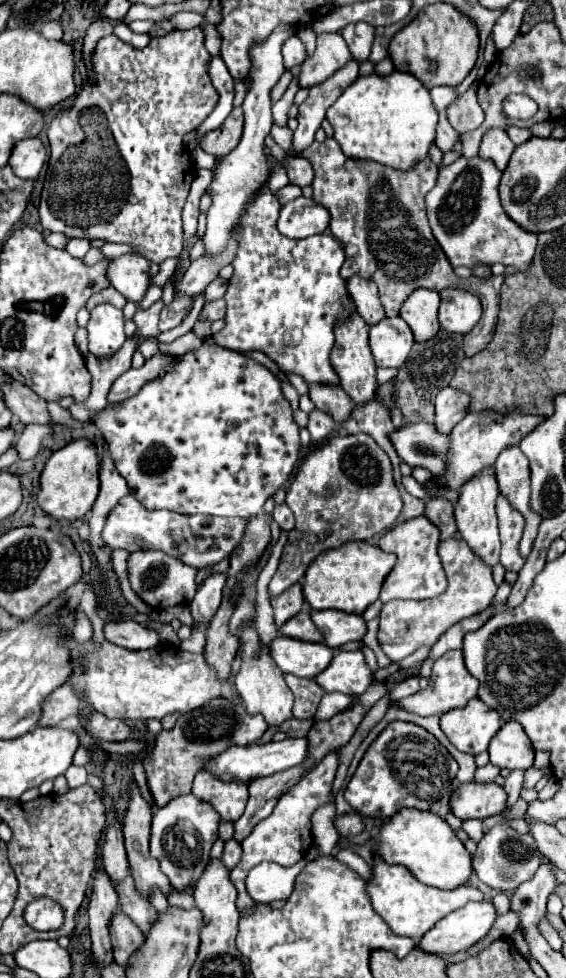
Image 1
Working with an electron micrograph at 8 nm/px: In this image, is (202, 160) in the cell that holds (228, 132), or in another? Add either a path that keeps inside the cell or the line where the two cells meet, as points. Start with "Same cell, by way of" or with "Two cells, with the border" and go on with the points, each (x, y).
Two cells, with the border (199, 145), (200, 148), (204, 150), (204, 152), (207, 152), (208, 154), (217, 157), (218, 160)

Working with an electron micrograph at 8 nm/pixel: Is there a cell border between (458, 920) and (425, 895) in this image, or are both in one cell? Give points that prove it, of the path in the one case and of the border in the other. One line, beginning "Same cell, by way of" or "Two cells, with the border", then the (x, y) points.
Two cells, with the border (417, 943), (426, 935), (426, 932), (429, 932), (450, 912), (459, 910), (470, 902), (482, 901), (485, 897)

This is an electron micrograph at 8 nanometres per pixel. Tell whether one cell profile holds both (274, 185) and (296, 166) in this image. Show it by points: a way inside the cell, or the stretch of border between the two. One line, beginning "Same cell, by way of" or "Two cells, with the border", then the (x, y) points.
Two cells, with the border (275, 160), (281, 162), (286, 168), (288, 178), (290, 179), (290, 184)

